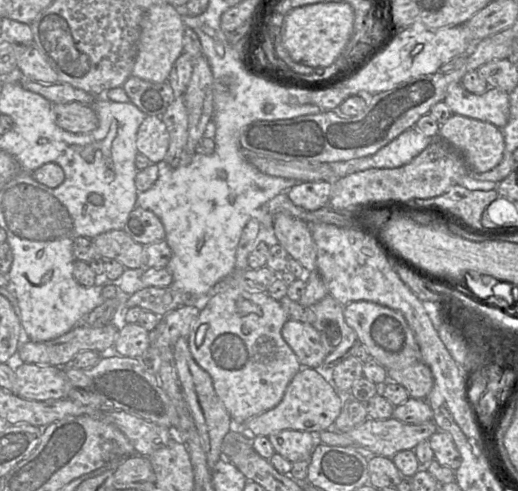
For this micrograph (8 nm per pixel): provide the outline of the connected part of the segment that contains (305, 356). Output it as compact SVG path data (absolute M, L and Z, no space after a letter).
M287 320L281 333L302 367L322 369L324 349L320 336L312 324Z

